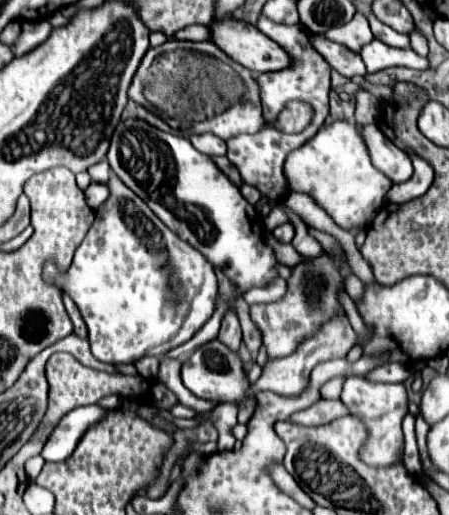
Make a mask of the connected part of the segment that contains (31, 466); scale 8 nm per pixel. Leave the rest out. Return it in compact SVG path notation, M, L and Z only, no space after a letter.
M33 456L33 458L29 458L27 464L25 464L25 472L27 472L27 476L29 476L31 480L35 480L35 476L41 472L43 464L45 464L45 460L43 460L41 456Z

